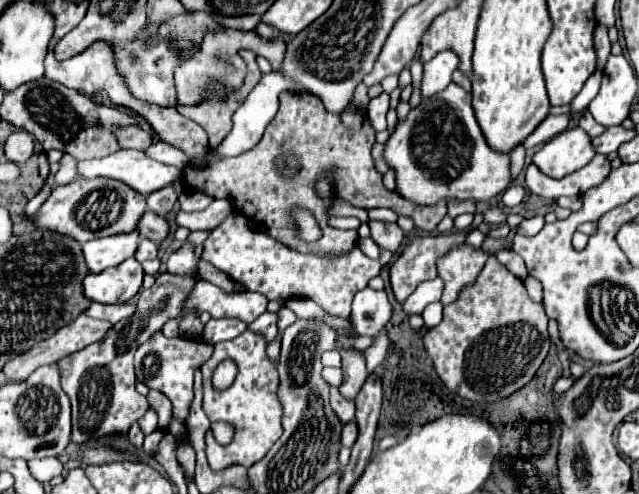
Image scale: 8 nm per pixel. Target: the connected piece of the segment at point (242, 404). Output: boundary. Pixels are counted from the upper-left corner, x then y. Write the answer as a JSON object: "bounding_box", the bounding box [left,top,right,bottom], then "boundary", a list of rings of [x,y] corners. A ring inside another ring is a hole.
{"bounding_box":[202,330,282,470],"boundary":[[[246,330],[234,340],[228,342],[218,342],[214,346],[212,358],[202,366],[202,376],[204,376],[204,412],[210,422],[230,422],[236,428],[236,436],[232,444],[220,446],[214,440],[212,430],[206,432],[206,454],[208,454],[208,464],[212,470],[222,470],[234,462],[242,466],[252,466],[254,462],[262,460],[270,446],[282,436],[282,424],[280,424],[280,402],[276,398],[276,388],[278,388],[278,372],[276,364],[272,364],[266,358],[266,340],[260,334],[254,334]],[[226,358],[232,358],[238,364],[238,376],[234,384],[224,390],[216,392],[210,384],[212,370]]]}

